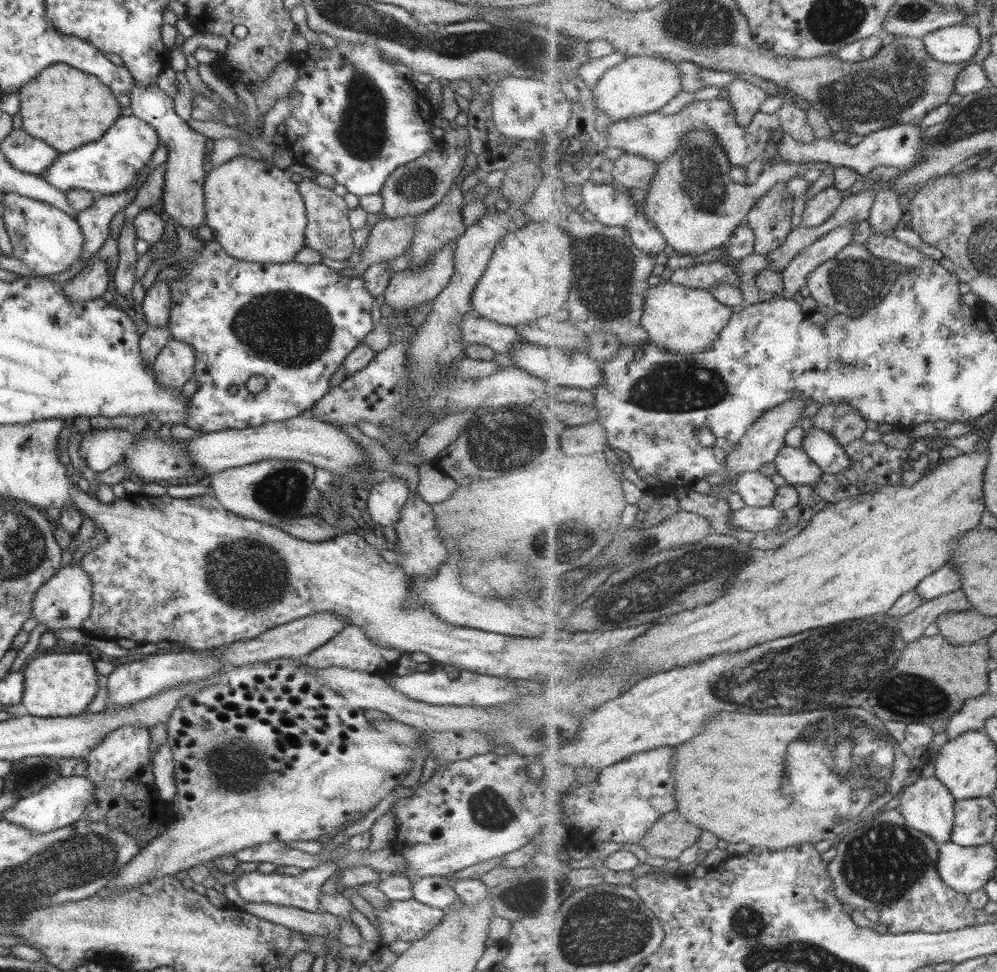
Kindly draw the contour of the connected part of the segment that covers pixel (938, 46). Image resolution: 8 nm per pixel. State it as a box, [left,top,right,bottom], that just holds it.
[922,24,981,63]

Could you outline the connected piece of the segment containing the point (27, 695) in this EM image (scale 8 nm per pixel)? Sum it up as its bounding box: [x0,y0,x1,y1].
[21,653,98,717]

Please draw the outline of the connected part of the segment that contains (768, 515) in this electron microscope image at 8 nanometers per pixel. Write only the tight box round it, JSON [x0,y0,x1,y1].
[730,505,786,531]

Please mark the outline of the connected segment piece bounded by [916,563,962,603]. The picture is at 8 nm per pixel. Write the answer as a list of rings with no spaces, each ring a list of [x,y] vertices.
[[[947,563],[932,575],[927,576],[925,580],[922,580],[919,586],[916,586],[916,591],[927,603],[929,600],[935,600],[935,598],[957,590],[959,584],[962,584],[960,572],[958,572],[956,566]]]

